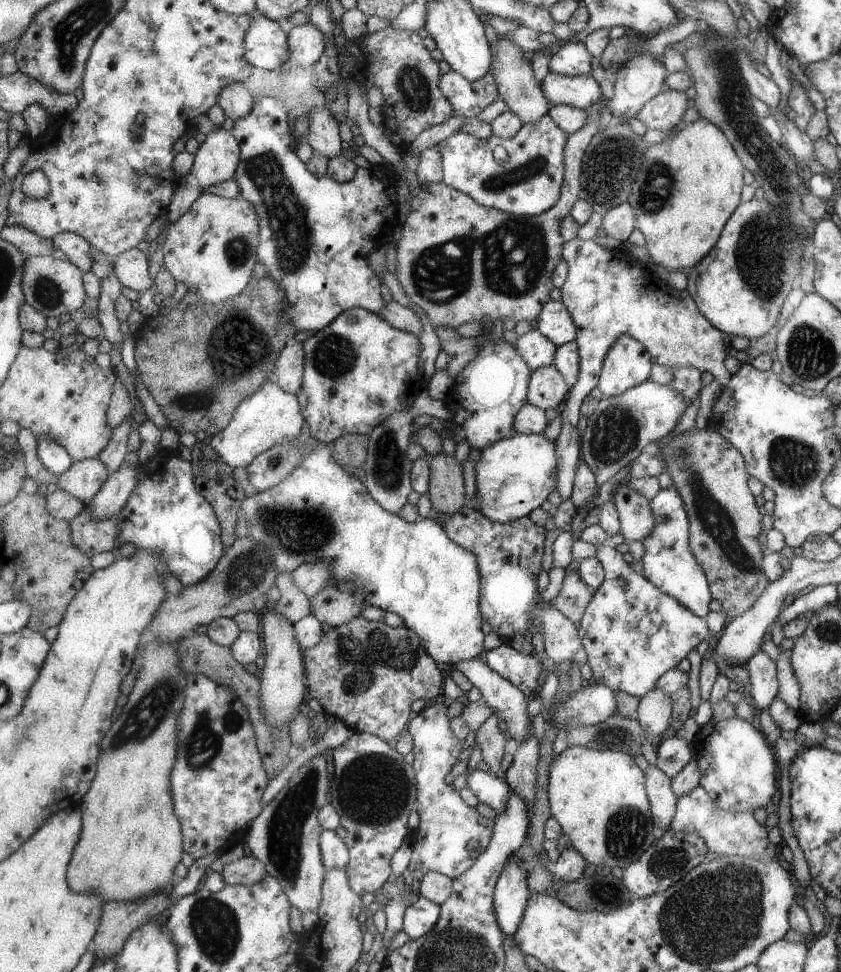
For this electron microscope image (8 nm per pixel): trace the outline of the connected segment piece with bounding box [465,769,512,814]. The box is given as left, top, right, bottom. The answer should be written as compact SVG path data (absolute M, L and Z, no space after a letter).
M477 769L465 774L467 774L466 786L474 792L479 802L490 806L496 814L505 810L507 799L512 792L501 775Z

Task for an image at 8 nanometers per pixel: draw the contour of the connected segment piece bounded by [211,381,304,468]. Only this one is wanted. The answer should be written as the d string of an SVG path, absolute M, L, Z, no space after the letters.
M269 381L238 406L230 425L213 436L211 444L229 466L247 468L262 452L269 450L271 445L297 437L303 421L298 398L281 390L274 381Z

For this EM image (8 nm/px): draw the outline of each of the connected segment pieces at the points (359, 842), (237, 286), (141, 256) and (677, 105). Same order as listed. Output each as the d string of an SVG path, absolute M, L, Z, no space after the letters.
M353 731L351 736L348 736L347 740L343 741L343 744L340 744L337 748L332 750L332 761L334 771L330 781L328 782L327 800L338 814L338 826L344 828L346 832L345 837L342 838L342 840L348 850L347 864L344 868L348 876L348 885L356 895L361 896L362 894L365 894L365 892L372 892L375 894L377 888L379 888L385 880L389 880L387 878L387 876L389 876L389 858L393 856L393 852L399 848L399 844L403 842L403 838L405 838L405 834L407 834L407 816L409 816L409 812L411 812L411 810L416 810L416 782L414 779L414 767L403 761L403 756L394 749L393 745L388 744L383 739L377 738L376 736L367 733L358 733L357 731Z
M213 193L203 194L193 203L191 210L169 226L162 248L164 264L189 288L197 287L200 293L214 303L235 298L241 294L253 278L253 268L258 260L260 245L260 220L255 205L243 198L230 199Z
M132 248L122 252L114 258L114 272L118 274L125 287L139 291L141 294L153 286L151 268L149 268L148 254L139 248Z
M667 89L659 91L635 113L635 118L646 126L647 130L673 132L682 120L687 104L683 91Z

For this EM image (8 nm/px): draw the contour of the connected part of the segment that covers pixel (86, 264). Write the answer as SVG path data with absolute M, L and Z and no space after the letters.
M62 232L54 236L53 244L60 249L69 261L75 263L82 271L89 272L94 265L93 246L83 235Z

